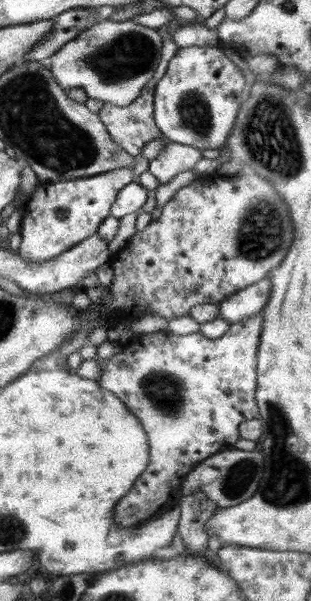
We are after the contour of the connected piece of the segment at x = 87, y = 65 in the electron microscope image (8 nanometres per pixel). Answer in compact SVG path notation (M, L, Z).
M130 19L122 22L99 20L61 46L51 56L46 68L64 91L81 88L88 99L122 108L136 101L153 78L161 60L161 50L162 39L156 29L136 24Z

